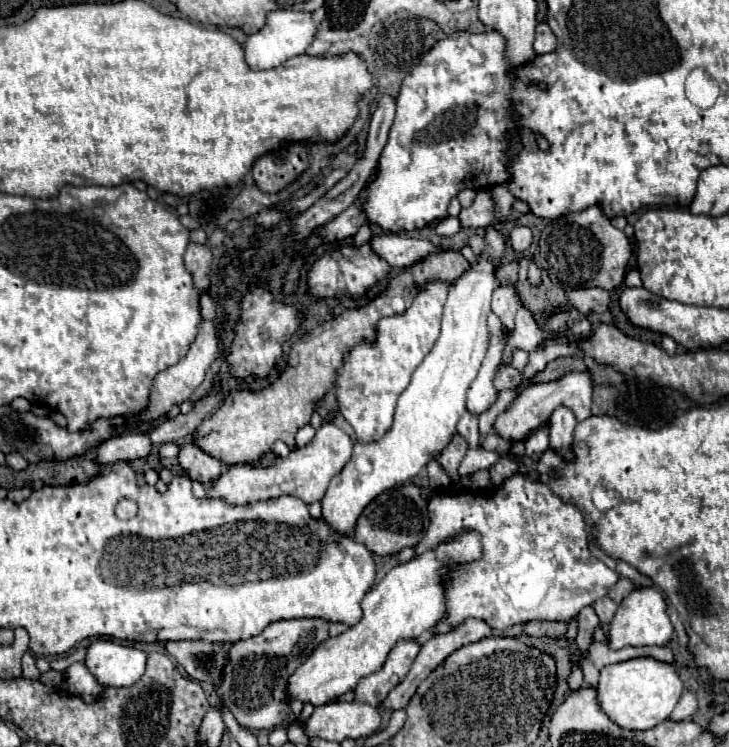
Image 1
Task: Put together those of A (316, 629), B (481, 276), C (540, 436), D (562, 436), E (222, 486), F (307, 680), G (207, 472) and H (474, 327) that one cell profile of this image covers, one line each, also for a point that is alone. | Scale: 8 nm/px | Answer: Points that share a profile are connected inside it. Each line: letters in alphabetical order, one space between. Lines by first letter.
A
B H
C
D
E
F
G

